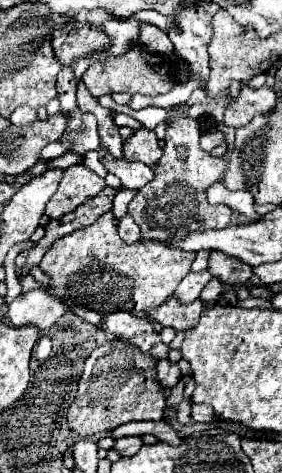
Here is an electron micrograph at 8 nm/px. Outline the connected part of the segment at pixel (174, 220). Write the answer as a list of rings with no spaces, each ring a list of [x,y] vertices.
[[[171,107],[171,115],[165,133],[165,149],[159,165],[155,167],[155,179],[139,189],[137,197],[129,203],[129,215],[141,227],[141,239],[149,241],[181,241],[191,231],[223,229],[231,223],[233,211],[227,205],[209,205],[205,191],[219,181],[227,169],[223,157],[213,157],[199,147],[199,123],[187,117],[187,107]]]

